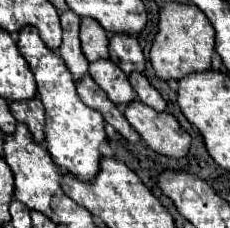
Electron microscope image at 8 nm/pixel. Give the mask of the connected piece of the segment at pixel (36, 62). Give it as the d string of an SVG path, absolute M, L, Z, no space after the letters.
M25 26L19 32L17 46L37 80L37 94L45 106L45 116L47 116L45 140L47 140L47 150L53 156L53 162L61 170L73 174L75 178L81 178L83 182L93 180L99 172L99 160L101 160L99 146L107 138L103 116L97 110L93 110L81 102L81 98L77 96L75 80L73 80L69 68L65 68L65 62L59 58L59 54L51 52L43 44L37 28Z

